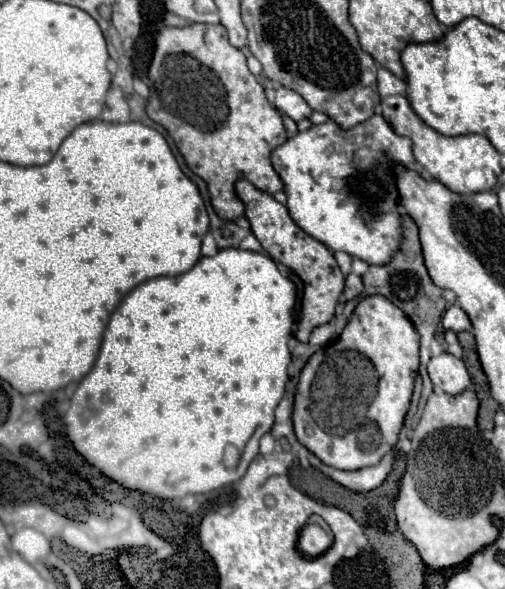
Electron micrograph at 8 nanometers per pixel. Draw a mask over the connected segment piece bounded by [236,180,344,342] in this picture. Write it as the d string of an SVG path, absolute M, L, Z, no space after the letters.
M248 180L236 182L236 194L246 206L246 218L252 224L254 236L260 240L262 248L276 260L286 264L290 270L294 270L304 280L304 296L302 296L302 310L300 310L300 322L296 326L294 336L300 342L308 342L312 330L320 324L328 324L336 314L338 298L344 290L344 274L340 272L334 254L330 248L326 248L322 242L306 234L296 226L296 222L290 218L288 208L274 200L272 194L258 190Z

